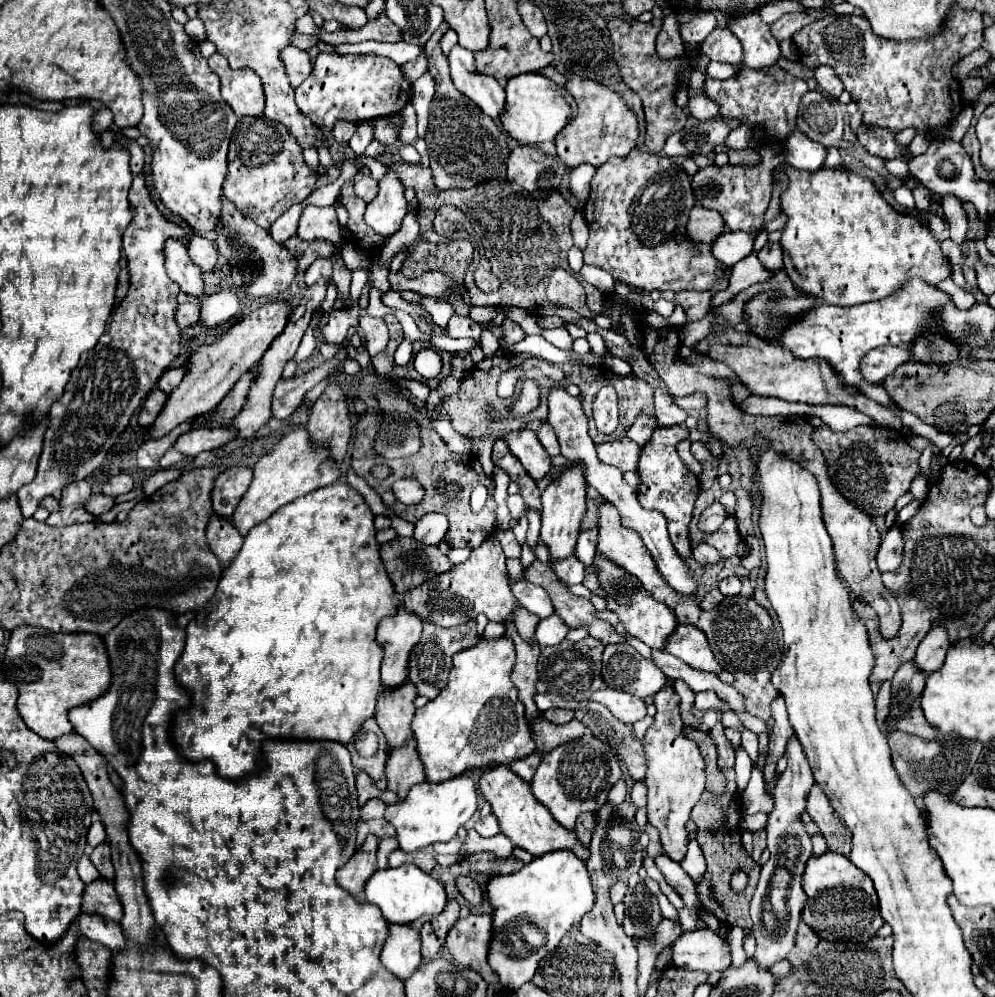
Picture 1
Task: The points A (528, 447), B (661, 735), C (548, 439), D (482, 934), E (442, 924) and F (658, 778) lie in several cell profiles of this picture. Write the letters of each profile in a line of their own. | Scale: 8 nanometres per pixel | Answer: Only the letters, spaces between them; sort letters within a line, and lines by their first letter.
A
B F
C
D
E

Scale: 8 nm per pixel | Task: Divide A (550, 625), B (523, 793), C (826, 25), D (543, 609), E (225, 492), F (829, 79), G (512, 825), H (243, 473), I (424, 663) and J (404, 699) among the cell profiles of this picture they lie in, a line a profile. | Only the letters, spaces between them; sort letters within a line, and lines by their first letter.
A
B G
C
D
E H
F
I
J

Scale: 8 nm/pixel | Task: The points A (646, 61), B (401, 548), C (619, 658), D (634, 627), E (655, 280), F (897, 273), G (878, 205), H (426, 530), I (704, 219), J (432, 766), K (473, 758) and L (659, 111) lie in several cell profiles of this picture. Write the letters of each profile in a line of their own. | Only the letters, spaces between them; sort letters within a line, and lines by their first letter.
A L
B
C
D
E
F G
H
I
J K

